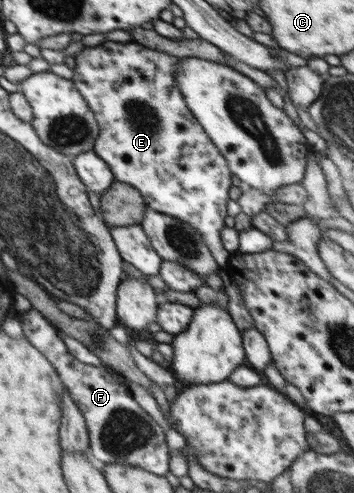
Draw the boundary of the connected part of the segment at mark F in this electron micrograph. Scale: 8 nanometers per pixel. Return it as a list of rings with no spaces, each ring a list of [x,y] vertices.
[[[31,307],[25,314],[18,316],[18,319],[25,339],[52,363],[63,385],[70,391],[71,398],[82,412],[89,433],[91,455],[95,462],[99,465],[135,465],[158,476],[168,473],[171,451],[166,444],[164,427],[158,426],[136,403],[128,381],[111,369],[88,365],[76,359],[68,352],[61,339],[61,332],[35,308]]]

